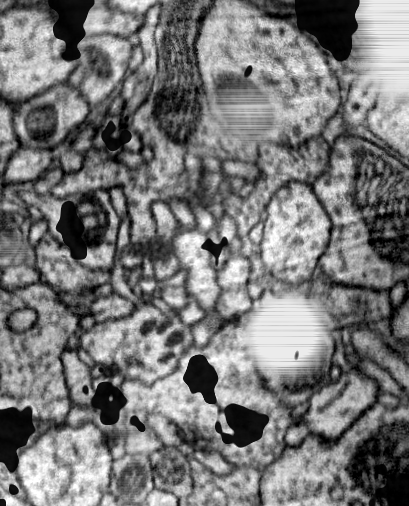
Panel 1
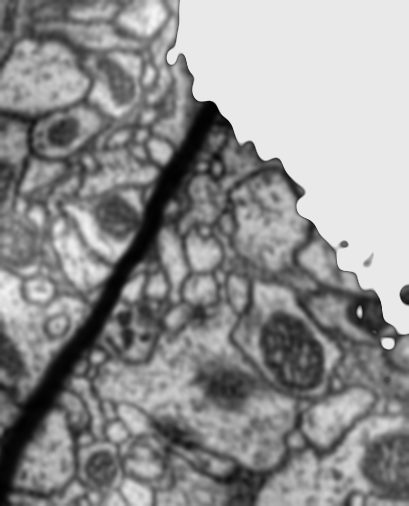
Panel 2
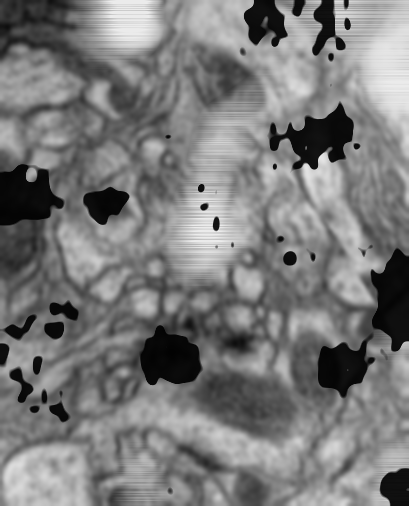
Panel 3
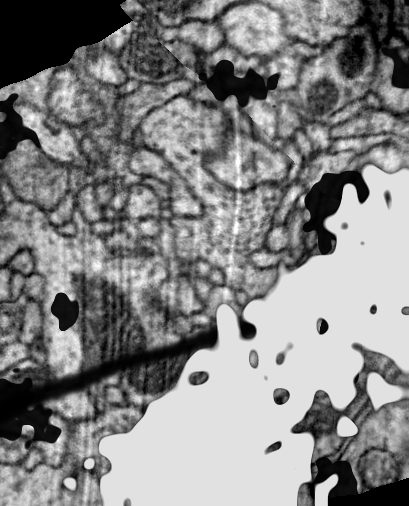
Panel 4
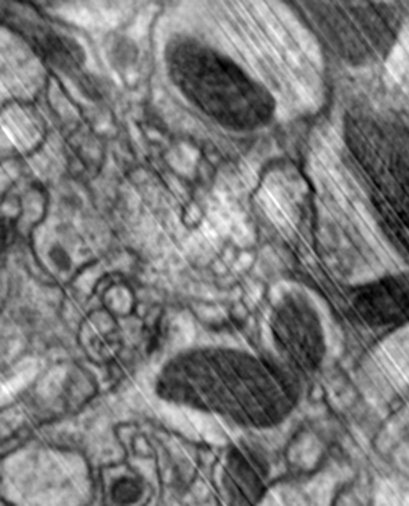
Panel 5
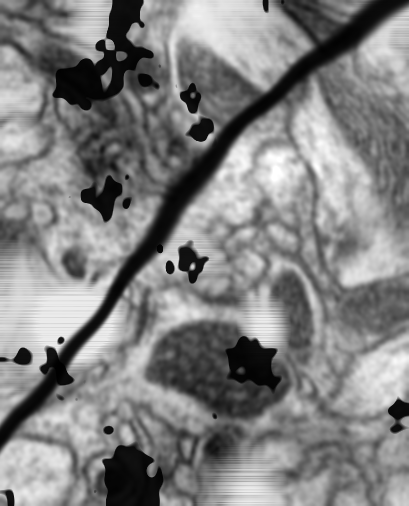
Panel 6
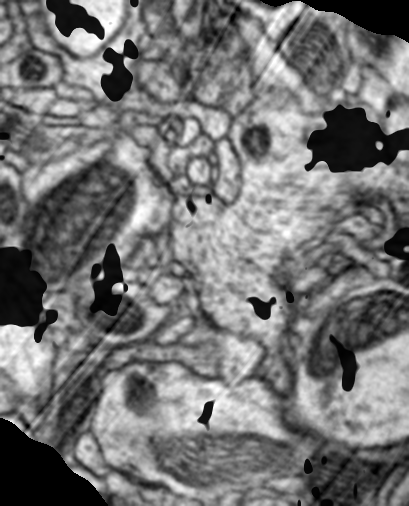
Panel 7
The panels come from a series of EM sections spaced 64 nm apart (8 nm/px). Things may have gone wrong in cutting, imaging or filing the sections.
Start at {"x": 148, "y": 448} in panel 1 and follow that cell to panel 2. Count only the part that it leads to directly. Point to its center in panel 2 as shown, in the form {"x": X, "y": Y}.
{"x": 115, "y": 432}

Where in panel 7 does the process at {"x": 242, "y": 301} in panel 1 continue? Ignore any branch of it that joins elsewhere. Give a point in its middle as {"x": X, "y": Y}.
{"x": 232, "y": 252}

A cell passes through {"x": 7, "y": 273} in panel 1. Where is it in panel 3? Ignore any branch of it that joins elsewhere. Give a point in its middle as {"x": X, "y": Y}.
{"x": 24, "y": 299}

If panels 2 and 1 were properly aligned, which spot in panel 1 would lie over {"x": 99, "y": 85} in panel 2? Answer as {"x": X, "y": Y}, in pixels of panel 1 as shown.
{"x": 74, "y": 70}

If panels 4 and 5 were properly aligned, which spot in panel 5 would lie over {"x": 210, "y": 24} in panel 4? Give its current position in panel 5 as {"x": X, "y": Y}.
{"x": 4, "y": 161}

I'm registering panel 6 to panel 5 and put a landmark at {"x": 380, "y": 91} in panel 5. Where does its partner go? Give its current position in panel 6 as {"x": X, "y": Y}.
{"x": 357, "y": 76}

